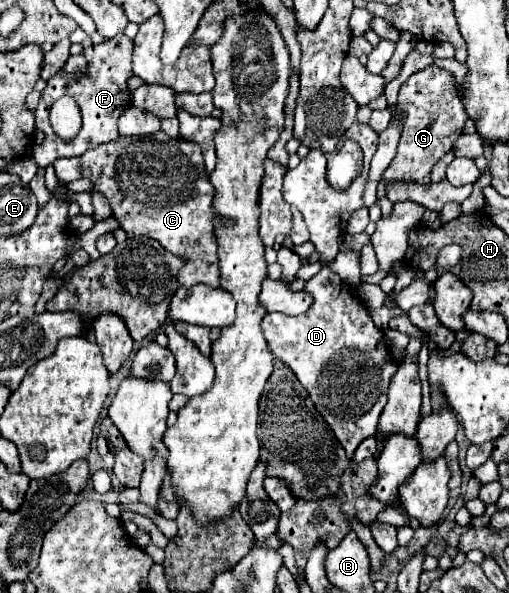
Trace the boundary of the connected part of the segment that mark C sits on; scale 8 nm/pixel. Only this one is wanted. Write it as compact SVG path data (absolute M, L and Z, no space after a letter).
M161 131L153 137L119 137L79 157L57 159L55 173L65 183L79 177L91 179L93 187L109 199L115 219L129 237L155 237L167 251L183 257L185 265L177 275L183 287L189 289L197 283L221 287L215 215L211 211L215 187L207 179L197 143L171 139Z

